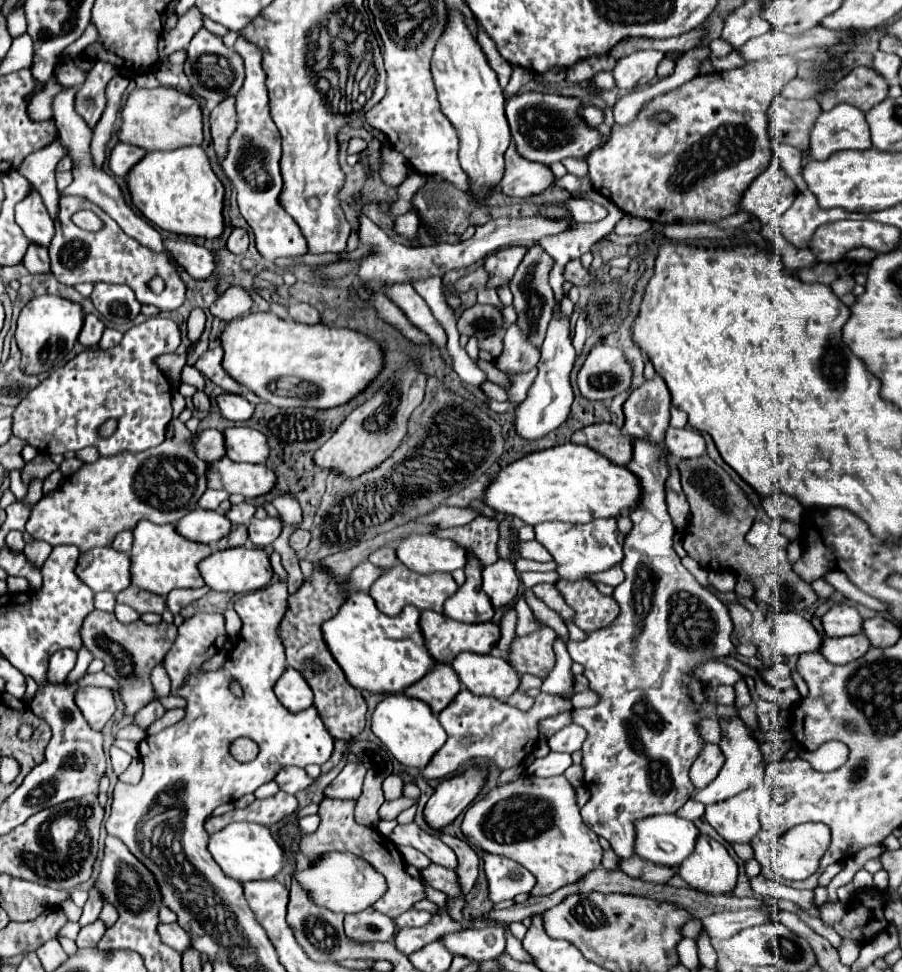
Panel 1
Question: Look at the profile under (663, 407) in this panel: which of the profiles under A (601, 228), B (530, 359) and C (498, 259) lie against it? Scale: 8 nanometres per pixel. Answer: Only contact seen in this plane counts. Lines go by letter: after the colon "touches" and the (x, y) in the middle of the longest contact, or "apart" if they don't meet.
A: apart
B: apart
C: apart

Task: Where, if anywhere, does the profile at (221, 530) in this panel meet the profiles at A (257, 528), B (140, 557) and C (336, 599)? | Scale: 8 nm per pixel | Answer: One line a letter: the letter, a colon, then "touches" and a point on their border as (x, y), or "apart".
A: apart
B: touches (188, 539)
C: apart

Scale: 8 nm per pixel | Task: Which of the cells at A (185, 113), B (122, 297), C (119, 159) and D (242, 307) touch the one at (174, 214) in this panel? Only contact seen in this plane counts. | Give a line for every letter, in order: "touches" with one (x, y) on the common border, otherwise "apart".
A: touches (175, 148)
B: apart
C: touches (136, 163)
D: apart

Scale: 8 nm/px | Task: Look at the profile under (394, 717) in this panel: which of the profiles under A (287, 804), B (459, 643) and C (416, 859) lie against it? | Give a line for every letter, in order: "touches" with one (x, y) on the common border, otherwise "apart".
A: apart
B: apart
C: apart

